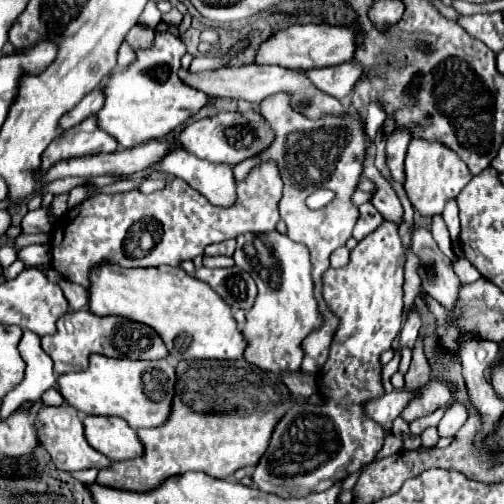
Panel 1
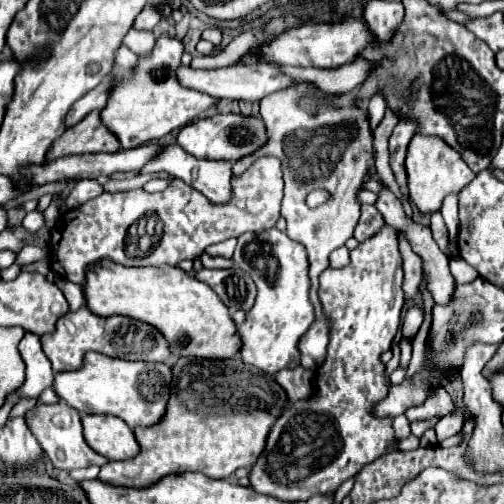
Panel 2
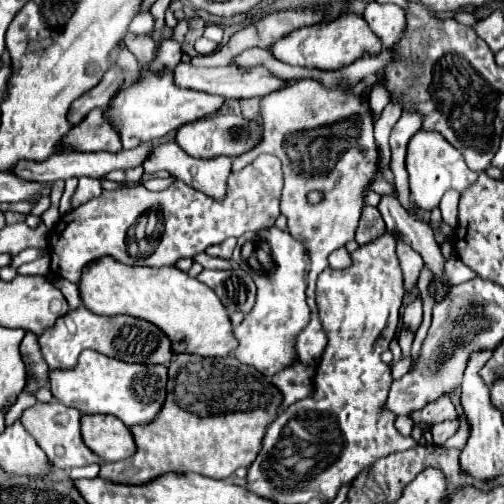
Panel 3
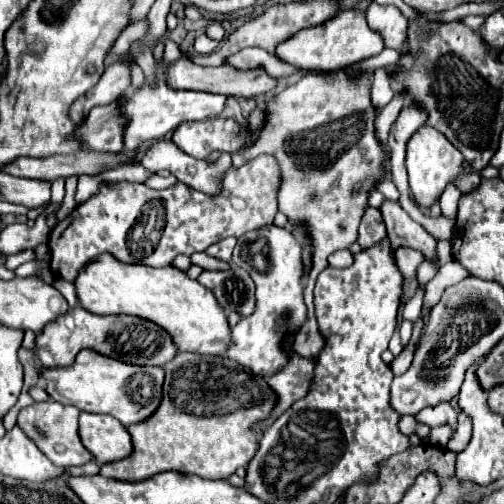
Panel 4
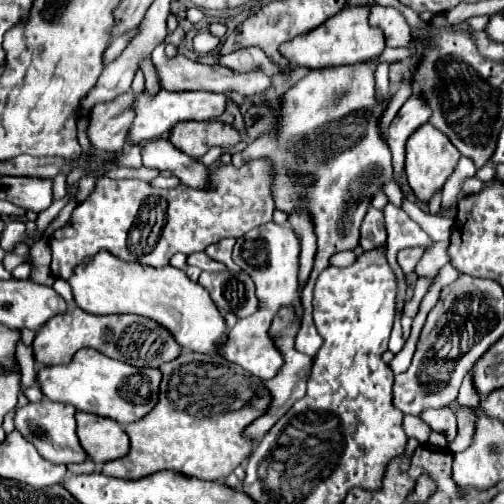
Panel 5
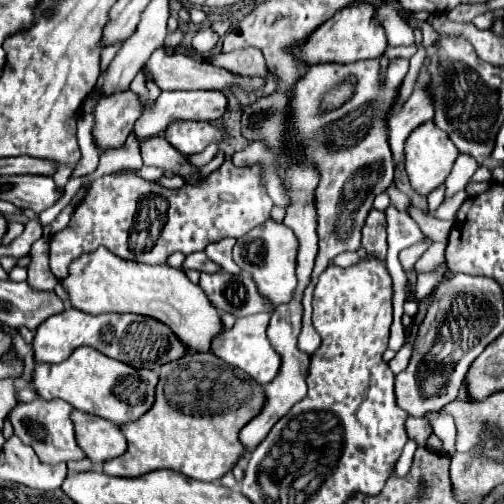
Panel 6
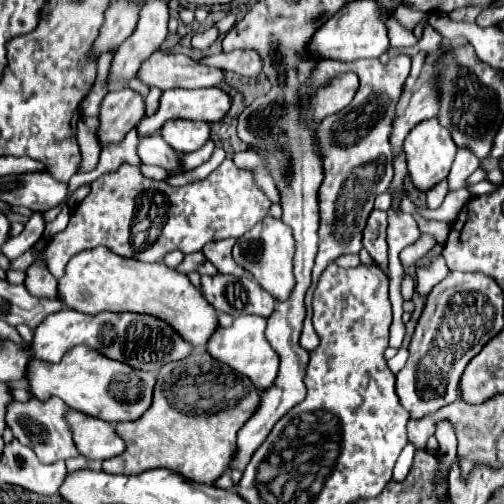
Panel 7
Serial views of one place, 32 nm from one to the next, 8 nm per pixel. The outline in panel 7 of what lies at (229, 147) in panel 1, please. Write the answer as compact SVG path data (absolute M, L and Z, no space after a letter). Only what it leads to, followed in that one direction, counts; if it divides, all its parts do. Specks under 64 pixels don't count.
M170 120L164 124L160 134L176 152L196 152L210 140L212 128L204 122Z

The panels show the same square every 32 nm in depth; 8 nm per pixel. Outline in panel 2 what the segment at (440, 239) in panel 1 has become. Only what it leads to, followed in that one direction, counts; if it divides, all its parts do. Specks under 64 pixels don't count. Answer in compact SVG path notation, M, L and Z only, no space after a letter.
M435 212L431 214L430 229L432 231L433 238L438 244L439 248L445 254L449 254L447 251L447 247L449 244L449 234L440 212Z

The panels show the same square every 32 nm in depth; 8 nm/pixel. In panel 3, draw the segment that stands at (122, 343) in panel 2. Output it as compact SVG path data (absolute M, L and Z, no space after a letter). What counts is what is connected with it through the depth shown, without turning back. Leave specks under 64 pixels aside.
M80 306L56 320L54 328L46 330L40 338L40 350L52 370L68 370L78 364L82 350L96 350L110 358L124 362L142 362L142 364L168 364L172 358L172 346L166 334L146 320L132 316L98 316L88 308Z

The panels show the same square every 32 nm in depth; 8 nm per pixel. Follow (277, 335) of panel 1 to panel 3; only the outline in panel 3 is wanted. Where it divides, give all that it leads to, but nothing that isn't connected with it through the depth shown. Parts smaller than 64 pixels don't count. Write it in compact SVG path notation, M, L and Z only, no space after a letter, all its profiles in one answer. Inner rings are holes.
M274 226L256 234L248 232L240 236L232 260L242 264L242 268L250 272L254 284L258 286L252 312L248 312L244 322L234 328L234 336L238 340L234 358L238 358L242 364L254 366L264 376L274 376L282 368L296 362L296 338L310 322L310 306L306 302L306 248L300 246L300 242L288 232ZM262 256L266 256L266 262L258 260Z

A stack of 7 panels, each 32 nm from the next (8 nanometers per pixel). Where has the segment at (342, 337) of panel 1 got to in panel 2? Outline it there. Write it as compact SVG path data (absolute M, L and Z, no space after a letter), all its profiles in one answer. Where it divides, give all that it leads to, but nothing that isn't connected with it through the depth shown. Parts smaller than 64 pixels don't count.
M384 226L380 228L380 232L376 232L376 236L370 236L368 240L360 242L352 252L350 252L350 264L340 268L340 270L334 270L334 268L328 268L322 272L320 276L320 300L322 300L322 306L324 306L324 312L328 314L328 318L332 320L332 330L330 330L330 346L328 346L328 356L322 364L322 368L318 370L318 376L316 376L316 394L308 400L300 400L296 404L292 404L278 420L276 424L272 426L270 430L270 436L268 436L268 444L266 444L266 450L262 452L262 456L258 458L258 462L254 464L252 472L250 472L250 486L260 492L260 494L268 494L268 496L276 496L280 500L306 500L308 496L292 496L292 490L304 490L304 492L310 492L310 494L328 494L332 490L336 490L344 480L356 476L366 464L370 464L372 460L380 458L386 448L388 448L388 442L396 440L394 436L394 430L392 430L392 420L386 418L386 420L378 420L372 416L372 406L376 402L380 402L386 394L388 394L388 378L384 376L384 364L380 362L380 354L384 350L390 350L392 346L392 340L394 336L398 334L398 328L400 328L400 314L402 314L402 306L404 306L404 292L402 292L402 256L400 256L400 250L398 250L398 232L392 228L392 226Z

